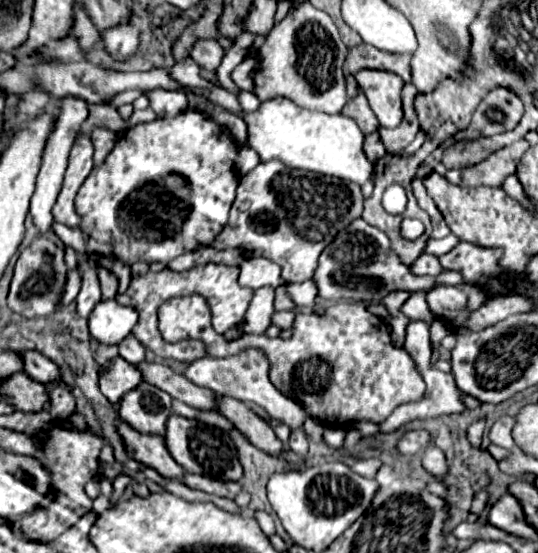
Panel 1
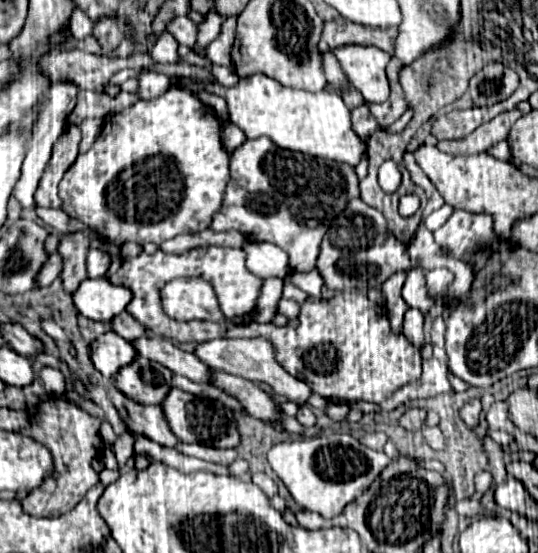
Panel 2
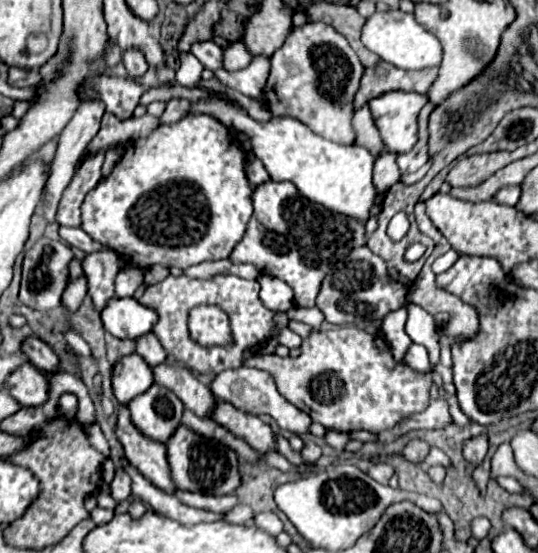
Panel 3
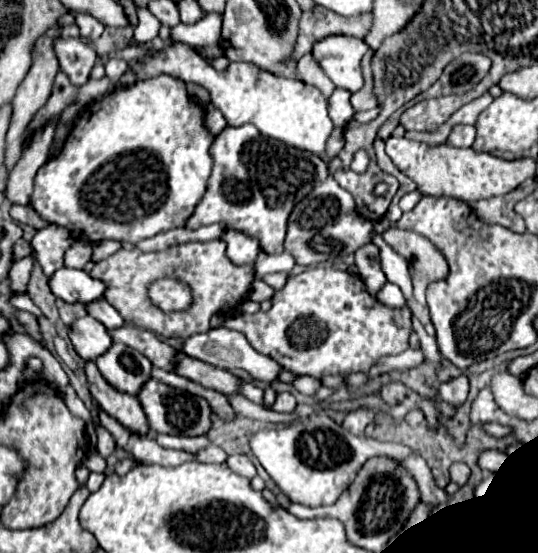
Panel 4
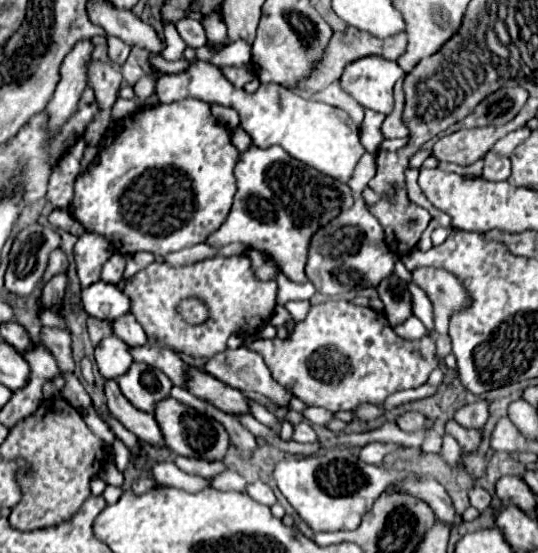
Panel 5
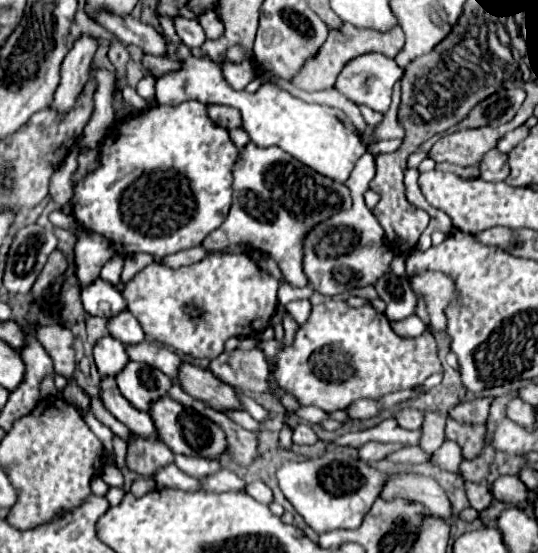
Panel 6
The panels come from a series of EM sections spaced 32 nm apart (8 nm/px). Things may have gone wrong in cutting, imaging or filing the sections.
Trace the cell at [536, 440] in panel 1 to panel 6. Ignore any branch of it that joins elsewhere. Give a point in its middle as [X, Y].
[525, 415]

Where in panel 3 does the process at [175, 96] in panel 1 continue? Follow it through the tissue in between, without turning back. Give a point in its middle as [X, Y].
[176, 109]

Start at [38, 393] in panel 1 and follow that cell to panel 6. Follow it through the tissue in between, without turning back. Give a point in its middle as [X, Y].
[4, 365]

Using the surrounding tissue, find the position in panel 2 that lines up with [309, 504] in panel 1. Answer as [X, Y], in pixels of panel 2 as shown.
[315, 469]

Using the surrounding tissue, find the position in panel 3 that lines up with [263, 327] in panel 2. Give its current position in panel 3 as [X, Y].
[270, 356]

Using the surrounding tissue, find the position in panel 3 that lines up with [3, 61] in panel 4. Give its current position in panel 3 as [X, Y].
[54, 100]

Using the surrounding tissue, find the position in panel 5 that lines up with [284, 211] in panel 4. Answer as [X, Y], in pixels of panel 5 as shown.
[309, 236]

